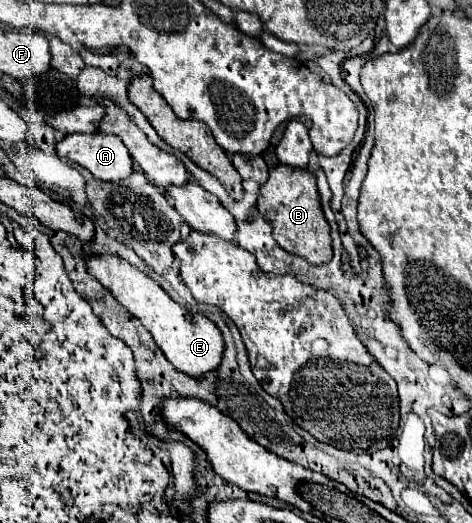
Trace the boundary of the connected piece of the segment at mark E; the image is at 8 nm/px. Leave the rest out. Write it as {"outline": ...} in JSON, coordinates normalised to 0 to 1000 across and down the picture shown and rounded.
{"outline":[[[206,486],[206,489],[180,489],[180,512],[189,524],[210,535],[239,570],[261,581],[328,646],[333,662],[345,669],[354,688],[383,711],[400,719],[430,719],[443,707],[456,707],[468,692],[472,673],[472,646],[464,627],[434,608],[430,600],[405,600],[388,585],[379,585],[371,574],[358,570],[358,562],[307,520],[278,509],[256,489],[239,486]]]}

